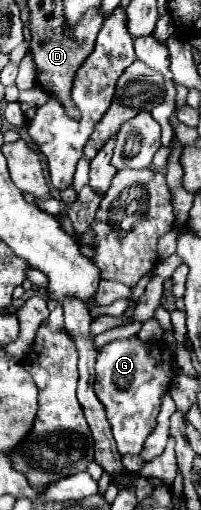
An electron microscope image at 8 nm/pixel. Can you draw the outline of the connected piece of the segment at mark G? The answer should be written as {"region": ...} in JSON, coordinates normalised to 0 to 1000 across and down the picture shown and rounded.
{"region":[[[677,663],[577,667],[498,682],[468,769],[527,800],[567,863],[597,890],[697,890],[716,863],[776,835],[796,776],[866,741],[866,702],[816,675],[716,675]]]}

